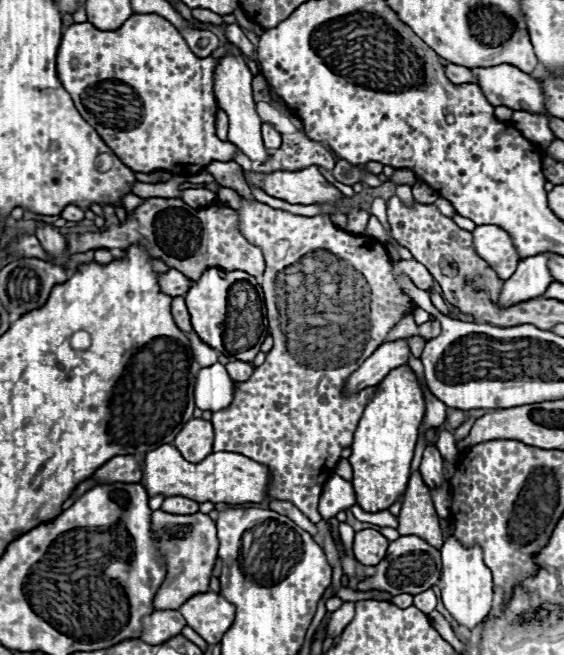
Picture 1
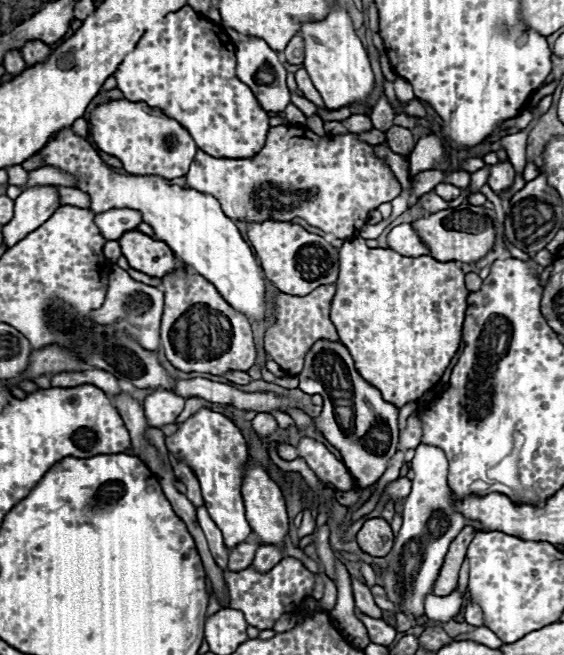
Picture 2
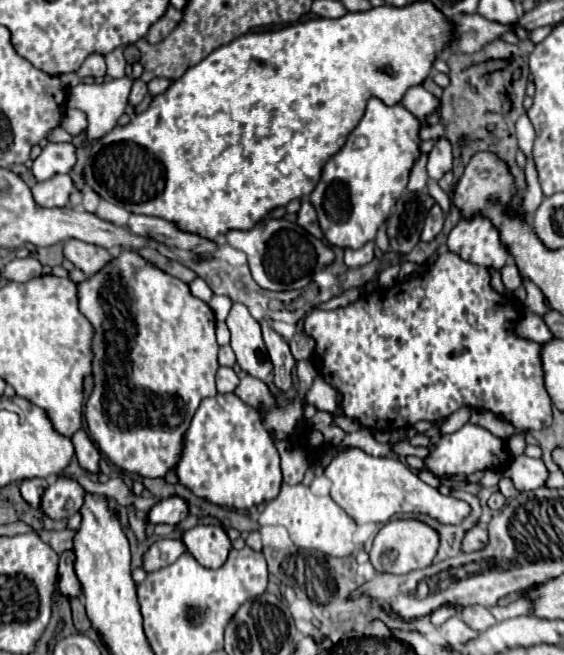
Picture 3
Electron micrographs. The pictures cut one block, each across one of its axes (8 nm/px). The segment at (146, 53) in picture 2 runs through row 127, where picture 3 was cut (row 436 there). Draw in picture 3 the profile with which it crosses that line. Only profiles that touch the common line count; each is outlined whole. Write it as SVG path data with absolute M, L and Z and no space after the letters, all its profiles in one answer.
M216 394L200 402L184 434L174 472L178 482L198 498L232 510L250 510L276 498L282 484L280 456L260 414L236 394Z

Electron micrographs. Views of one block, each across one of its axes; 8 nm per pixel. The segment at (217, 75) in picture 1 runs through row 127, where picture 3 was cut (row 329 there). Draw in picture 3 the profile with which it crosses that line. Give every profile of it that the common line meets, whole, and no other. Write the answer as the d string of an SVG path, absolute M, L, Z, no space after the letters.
M234 304L226 324L232 334L230 346L236 354L238 366L260 380L268 380L272 374L272 364L262 342L260 324L250 316L248 308L244 304Z

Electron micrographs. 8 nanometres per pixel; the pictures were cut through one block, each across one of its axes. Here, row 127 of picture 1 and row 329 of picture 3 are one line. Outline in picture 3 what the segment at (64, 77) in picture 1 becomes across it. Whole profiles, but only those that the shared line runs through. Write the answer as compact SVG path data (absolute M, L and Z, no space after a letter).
M120 248L118 254L114 254L110 258L110 262L96 274L88 276L84 282L80 282L78 286L78 306L80 312L88 318L88 322L92 324L92 376L94 376L94 390L86 402L86 426L88 426L88 434L94 440L94 444L100 448L102 454L106 454L118 468L128 470L128 472L136 472L140 476L148 476L148 478L164 478L168 470L172 470L178 462L180 450L182 450L182 436L200 404L202 398L208 396L216 396L216 370L219 368L218 363L218 343L216 334L214 334L214 312L210 310L210 306L206 302L202 302L200 298L192 296L190 286L182 280L176 280L174 276L168 276L166 272L160 272L160 268L156 268L154 264L148 264L134 248Z

